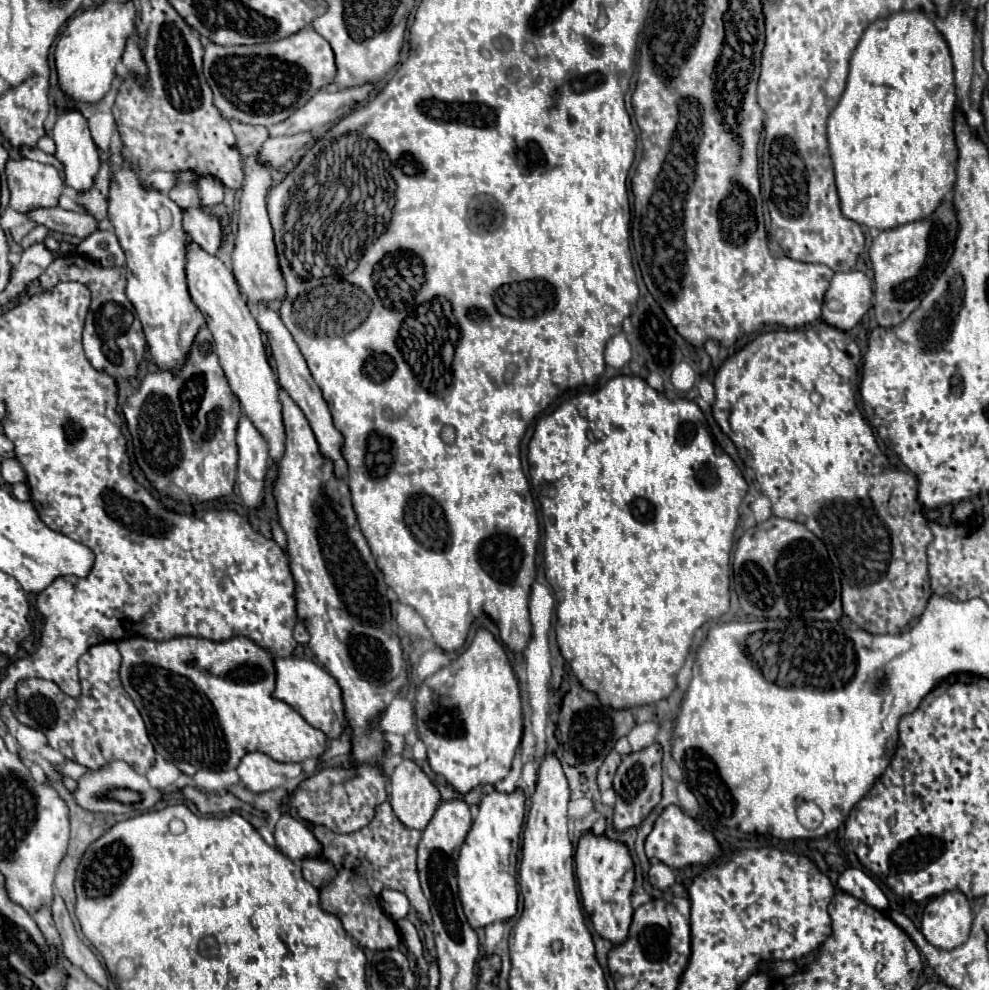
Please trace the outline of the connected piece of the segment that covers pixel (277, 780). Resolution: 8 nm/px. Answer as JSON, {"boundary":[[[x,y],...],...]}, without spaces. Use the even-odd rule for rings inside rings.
{"boundary":[[[262,752],[246,754],[236,772],[242,784],[254,794],[280,787],[291,792],[304,779],[300,764],[280,764]]]}

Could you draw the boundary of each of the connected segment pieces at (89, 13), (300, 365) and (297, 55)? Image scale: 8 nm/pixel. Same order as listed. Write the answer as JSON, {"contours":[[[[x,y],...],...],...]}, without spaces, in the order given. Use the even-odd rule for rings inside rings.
{"contours":[[[[102,4],[84,10],[68,22],[54,50],[54,64],[58,72],[60,90],[74,102],[98,102],[110,90],[114,80],[114,68],[126,46],[126,38],[134,32],[136,6],[126,4]]],[[[258,302],[256,304],[256,312],[254,312],[254,320],[258,322],[258,328],[268,336],[268,344],[270,344],[270,350],[272,350],[272,358],[276,362],[276,372],[278,372],[278,386],[282,390],[288,392],[288,396],[302,408],[302,412],[306,414],[310,426],[312,426],[312,432],[318,440],[318,446],[320,446],[320,452],[330,458],[334,462],[334,472],[338,478],[346,478],[346,460],[342,458],[342,434],[338,434],[338,430],[334,428],[332,424],[332,418],[330,418],[330,410],[322,398],[322,392],[318,390],[318,384],[314,382],[308,366],[306,366],[306,360],[304,356],[300,354],[296,342],[292,340],[292,334],[286,330],[286,326],[282,324],[278,312],[270,310],[266,302]]],[[[306,26],[278,42],[254,46],[218,46],[210,42],[204,46],[202,72],[210,82],[214,106],[222,118],[272,126],[292,116],[322,86],[330,84],[336,76],[336,64],[330,44],[312,26]]]]}

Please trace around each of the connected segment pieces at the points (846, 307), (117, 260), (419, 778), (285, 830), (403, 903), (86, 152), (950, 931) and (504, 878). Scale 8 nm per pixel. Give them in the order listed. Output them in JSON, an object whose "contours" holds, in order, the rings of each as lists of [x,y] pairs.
{"contours":[[[[864,272],[834,274],[824,298],[822,318],[830,326],[848,332],[872,308],[872,296],[872,282]]],[[[96,230],[90,236],[86,236],[76,250],[102,266],[124,266],[124,252],[118,244],[118,238],[114,232]]],[[[404,758],[390,778],[390,804],[398,820],[414,830],[424,830],[438,808],[440,792],[422,768]]],[[[288,812],[280,816],[274,828],[276,848],[290,860],[316,858],[322,852],[322,844],[314,838],[306,822],[292,818]]],[[[384,890],[382,892],[382,906],[384,906],[384,912],[394,920],[402,920],[406,918],[408,910],[410,910],[410,902],[404,894],[396,892],[396,890]]],[[[58,110],[58,120],[52,138],[56,142],[54,156],[64,166],[64,184],[78,192],[88,192],[94,186],[94,176],[98,174],[100,158],[98,158],[98,148],[90,136],[86,118],[78,110]]],[[[952,890],[926,904],[920,930],[932,946],[952,950],[968,940],[970,926],[972,910],[968,898],[962,892]]],[[[516,788],[510,794],[490,792],[480,800],[480,812],[472,822],[472,828],[462,844],[460,858],[456,860],[456,876],[460,886],[460,901],[464,906],[464,914],[472,928],[484,928],[492,922],[510,920],[517,913],[518,904],[518,848],[520,848],[520,832],[524,824],[524,806],[526,798],[522,788]]]]}

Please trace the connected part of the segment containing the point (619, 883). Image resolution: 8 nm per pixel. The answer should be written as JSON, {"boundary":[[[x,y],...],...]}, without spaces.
{"boundary":[[[586,832],[578,840],[574,862],[582,904],[594,924],[594,930],[612,944],[624,942],[628,938],[628,928],[634,914],[630,902],[634,888],[634,862],[630,858],[628,846],[606,836],[594,836],[592,832]]]}

